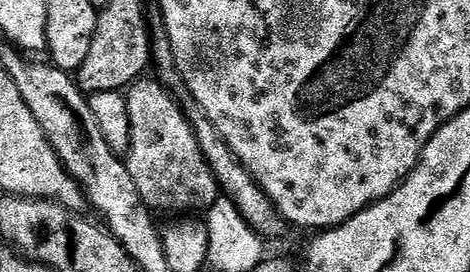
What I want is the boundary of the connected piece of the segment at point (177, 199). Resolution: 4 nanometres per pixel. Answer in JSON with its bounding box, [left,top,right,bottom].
[125,80,221,211]

